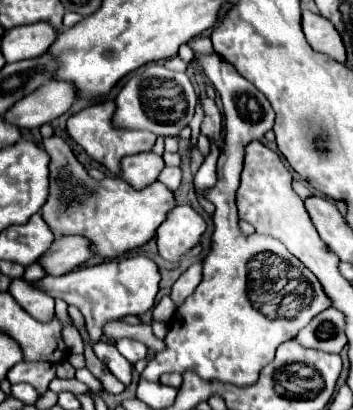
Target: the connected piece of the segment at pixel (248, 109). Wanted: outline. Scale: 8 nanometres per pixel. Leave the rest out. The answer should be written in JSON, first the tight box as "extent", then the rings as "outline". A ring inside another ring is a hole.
{"extent":[142,52,332,386],"outline":[[[194,52],[194,60],[218,90],[224,106],[226,146],[218,158],[218,182],[212,188],[198,190],[216,206],[214,234],[210,252],[202,260],[202,282],[192,296],[174,312],[168,322],[166,350],[156,354],[142,372],[144,380],[156,382],[164,372],[194,370],[206,380],[222,380],[236,386],[248,386],[258,380],[260,370],[272,362],[276,348],[292,340],[316,314],[332,306],[320,280],[290,254],[282,242],[270,236],[244,236],[238,228],[234,194],[240,184],[244,146],[264,138],[274,126],[274,110],[268,98],[244,80],[220,54]]]}

